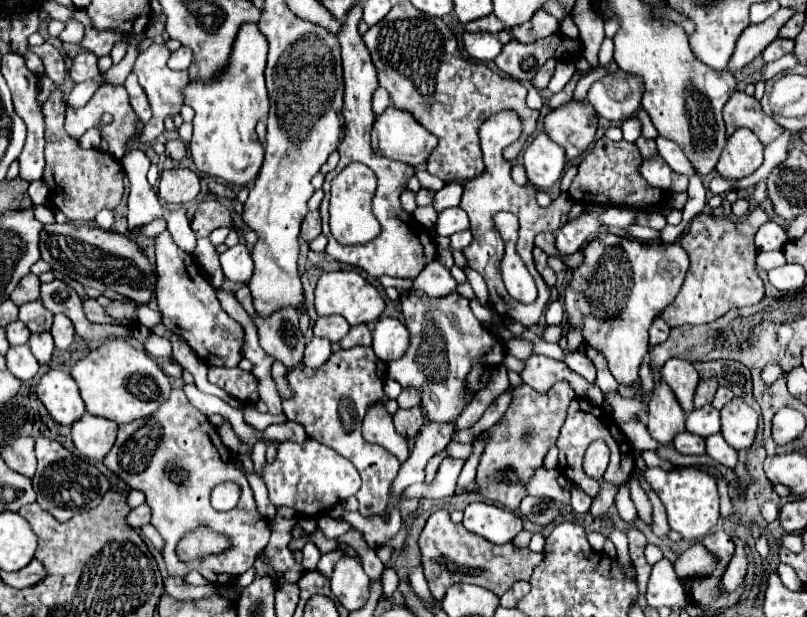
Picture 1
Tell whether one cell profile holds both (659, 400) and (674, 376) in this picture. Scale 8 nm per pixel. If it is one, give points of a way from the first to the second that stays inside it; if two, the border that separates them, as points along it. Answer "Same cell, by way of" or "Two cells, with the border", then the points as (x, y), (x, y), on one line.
Two cells, with the border (660, 379), (669, 384), (686, 415)

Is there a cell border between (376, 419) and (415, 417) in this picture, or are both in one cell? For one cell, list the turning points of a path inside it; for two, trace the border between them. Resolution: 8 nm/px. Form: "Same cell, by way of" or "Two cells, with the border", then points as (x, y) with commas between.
Two cells, with the border (393, 417), (395, 430), (401, 436), (403, 436), (403, 438), (408, 439)

